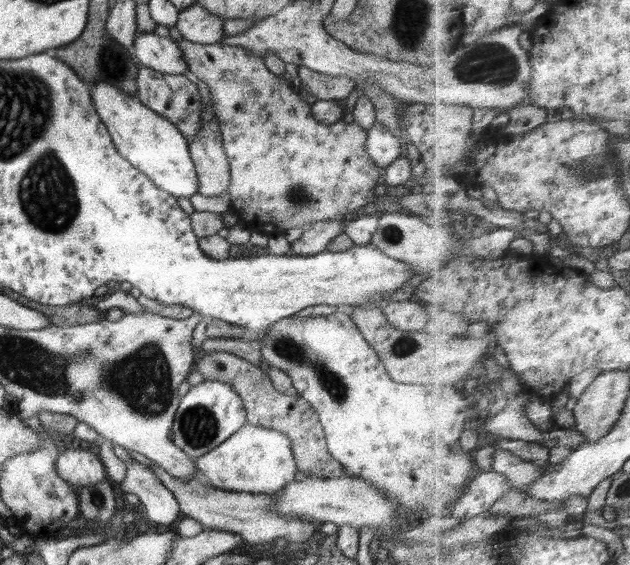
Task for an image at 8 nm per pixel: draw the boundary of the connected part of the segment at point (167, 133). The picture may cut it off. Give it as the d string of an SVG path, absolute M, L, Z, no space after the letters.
M97 82L91 95L95 112L106 126L121 157L146 174L155 186L175 198L190 198L198 193L198 178L189 154L188 140L172 122L145 106L138 98L123 94L105 82Z

